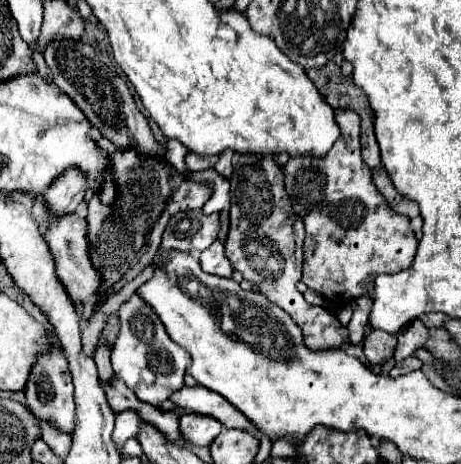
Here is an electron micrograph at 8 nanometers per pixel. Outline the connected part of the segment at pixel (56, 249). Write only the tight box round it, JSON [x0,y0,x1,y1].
[33,201,103,319]

